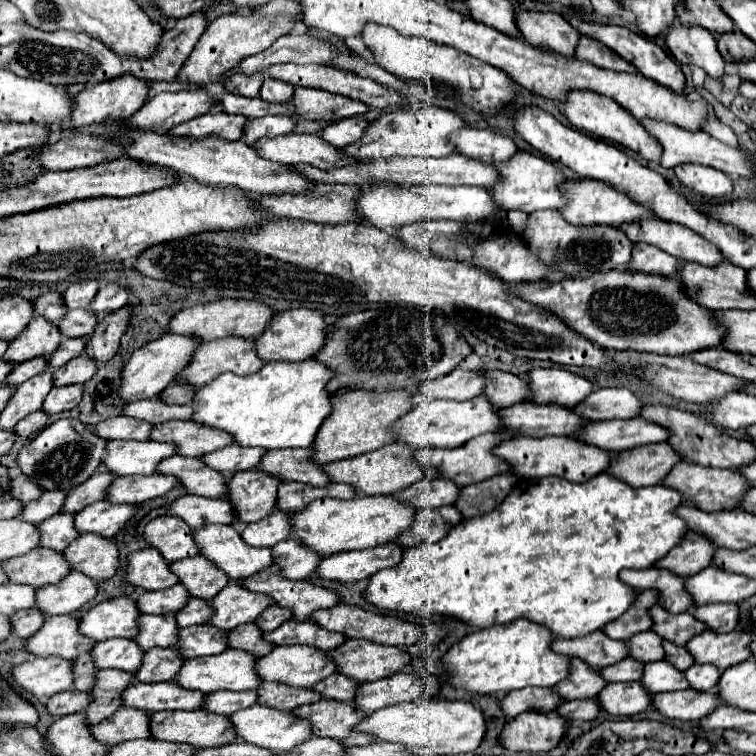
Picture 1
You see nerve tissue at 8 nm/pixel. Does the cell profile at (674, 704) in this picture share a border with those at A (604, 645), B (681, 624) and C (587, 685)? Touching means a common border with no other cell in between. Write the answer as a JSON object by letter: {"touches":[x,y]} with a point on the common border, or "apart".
{"A":"apart","B":"apart","C":"apart"}

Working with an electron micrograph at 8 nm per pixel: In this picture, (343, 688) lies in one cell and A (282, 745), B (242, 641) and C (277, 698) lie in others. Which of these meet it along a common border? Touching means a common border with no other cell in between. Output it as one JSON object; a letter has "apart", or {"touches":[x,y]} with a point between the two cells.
{"A":"apart","B":"apart","C":{"touches":[317,692]}}

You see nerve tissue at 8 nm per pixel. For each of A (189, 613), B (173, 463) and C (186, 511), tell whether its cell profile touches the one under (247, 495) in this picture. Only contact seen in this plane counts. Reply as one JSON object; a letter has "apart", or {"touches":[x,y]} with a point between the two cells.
{"A":"apart","B":{"touches":[225,486]},"C":{"touches":[232,509]}}

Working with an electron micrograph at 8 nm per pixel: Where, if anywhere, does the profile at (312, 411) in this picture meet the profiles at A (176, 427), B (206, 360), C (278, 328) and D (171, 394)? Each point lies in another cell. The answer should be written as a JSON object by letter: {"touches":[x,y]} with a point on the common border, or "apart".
{"A":{"touches":[214,428]},"B":{"touches":[233,373]},"C":{"touches":[291,361]},"D":{"touches":[194,394]}}

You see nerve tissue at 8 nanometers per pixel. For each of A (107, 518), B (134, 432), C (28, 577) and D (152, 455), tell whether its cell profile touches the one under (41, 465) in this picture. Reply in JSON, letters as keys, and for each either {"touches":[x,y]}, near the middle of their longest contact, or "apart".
{"A":"apart","B":{"touches":[99,435]},"C":"apart","D":{"touches":[104,454]}}

